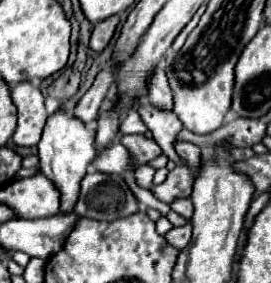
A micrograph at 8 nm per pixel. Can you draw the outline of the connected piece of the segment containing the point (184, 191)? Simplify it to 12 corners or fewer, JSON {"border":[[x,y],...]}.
{"border":[[187,166],[169,171],[165,182],[151,186],[157,200],[171,204],[187,198],[193,176]]}

